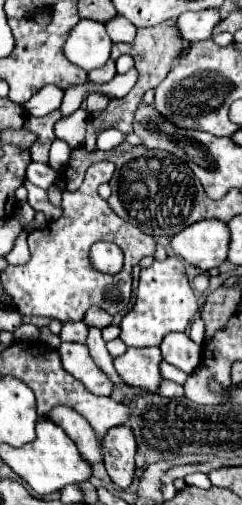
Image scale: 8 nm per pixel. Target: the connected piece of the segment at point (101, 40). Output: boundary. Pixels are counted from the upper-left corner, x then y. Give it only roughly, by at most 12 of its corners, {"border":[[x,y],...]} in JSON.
{"border":[[80,20],[62,52],[88,72],[106,64],[112,42],[104,24]]}

